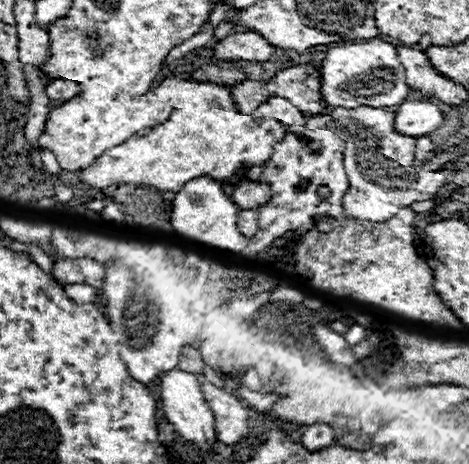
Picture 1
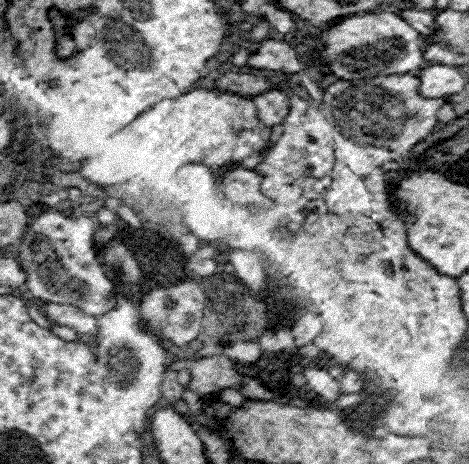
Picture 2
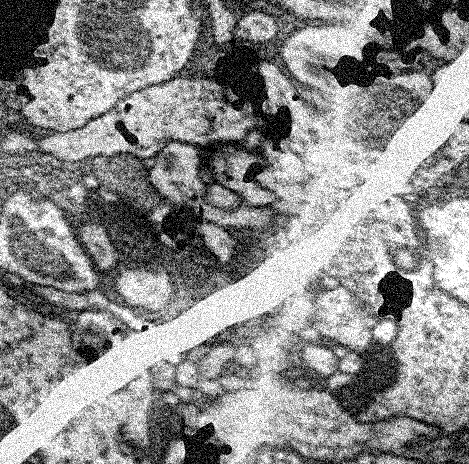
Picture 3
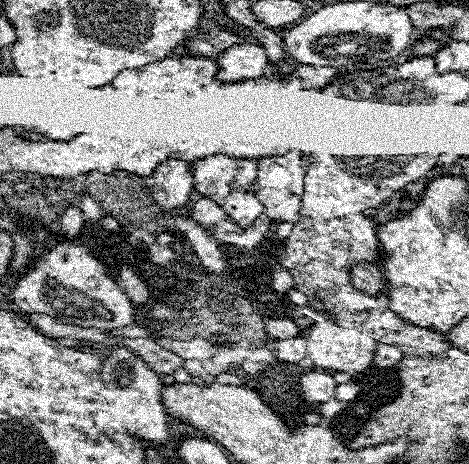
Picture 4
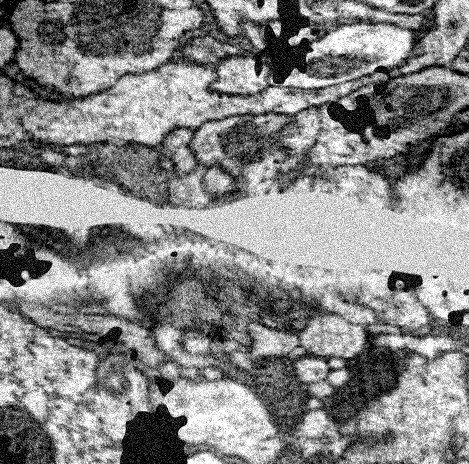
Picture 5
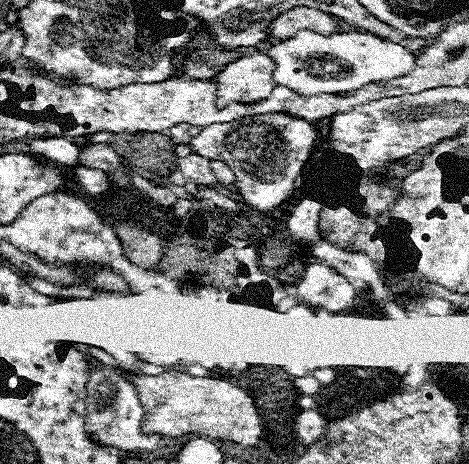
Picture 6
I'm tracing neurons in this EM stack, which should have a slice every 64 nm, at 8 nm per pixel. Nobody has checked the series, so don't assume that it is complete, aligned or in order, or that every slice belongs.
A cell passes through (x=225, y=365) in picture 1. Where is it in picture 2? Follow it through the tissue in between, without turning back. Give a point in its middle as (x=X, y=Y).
(x=209, y=376)

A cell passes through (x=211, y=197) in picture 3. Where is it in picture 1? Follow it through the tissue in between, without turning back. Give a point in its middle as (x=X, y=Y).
(x=247, y=221)

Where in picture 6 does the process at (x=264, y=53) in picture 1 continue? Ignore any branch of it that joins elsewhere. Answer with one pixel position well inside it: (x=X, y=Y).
(x=303, y=18)

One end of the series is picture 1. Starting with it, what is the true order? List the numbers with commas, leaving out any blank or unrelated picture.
1, 2, 3, 4, 5, 6

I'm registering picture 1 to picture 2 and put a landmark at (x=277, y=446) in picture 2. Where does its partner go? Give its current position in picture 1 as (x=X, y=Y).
(x=294, y=410)

